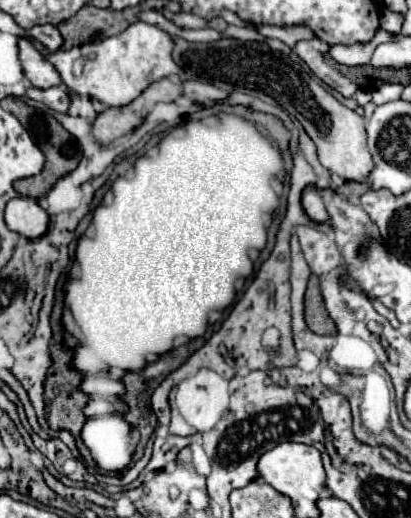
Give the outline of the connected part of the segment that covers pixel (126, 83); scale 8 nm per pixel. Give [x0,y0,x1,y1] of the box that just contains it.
[29,22,182,106]

